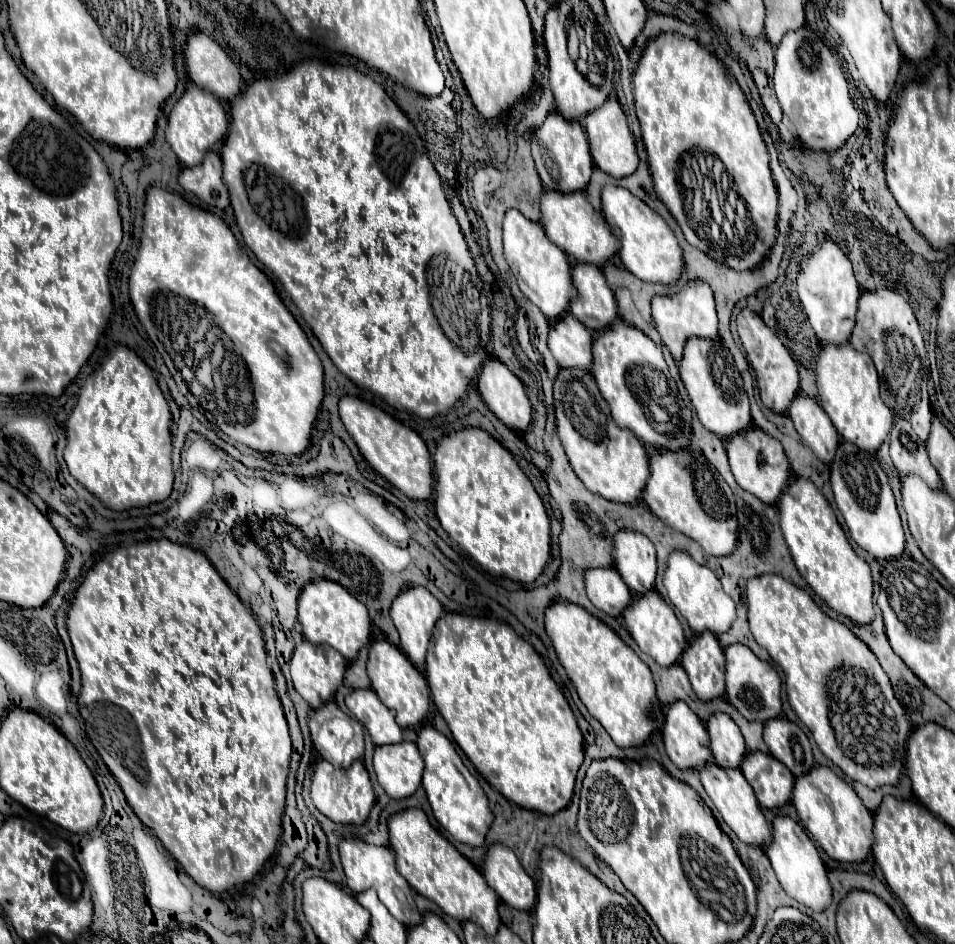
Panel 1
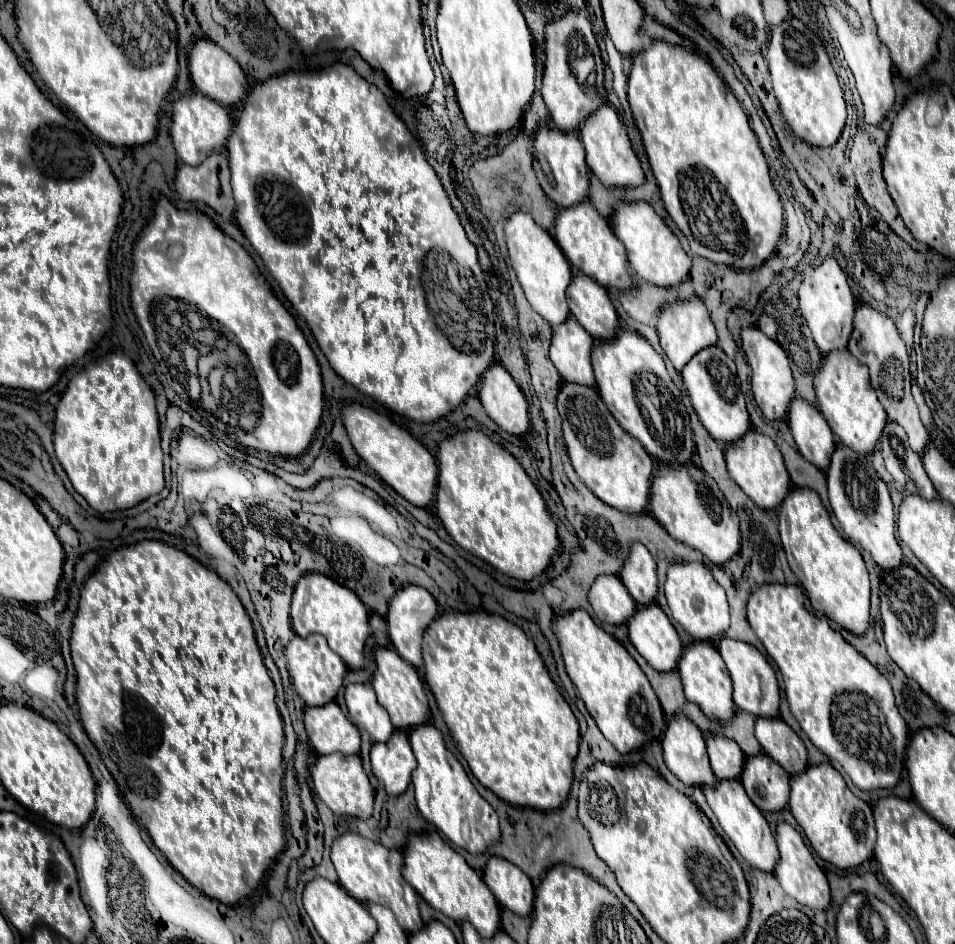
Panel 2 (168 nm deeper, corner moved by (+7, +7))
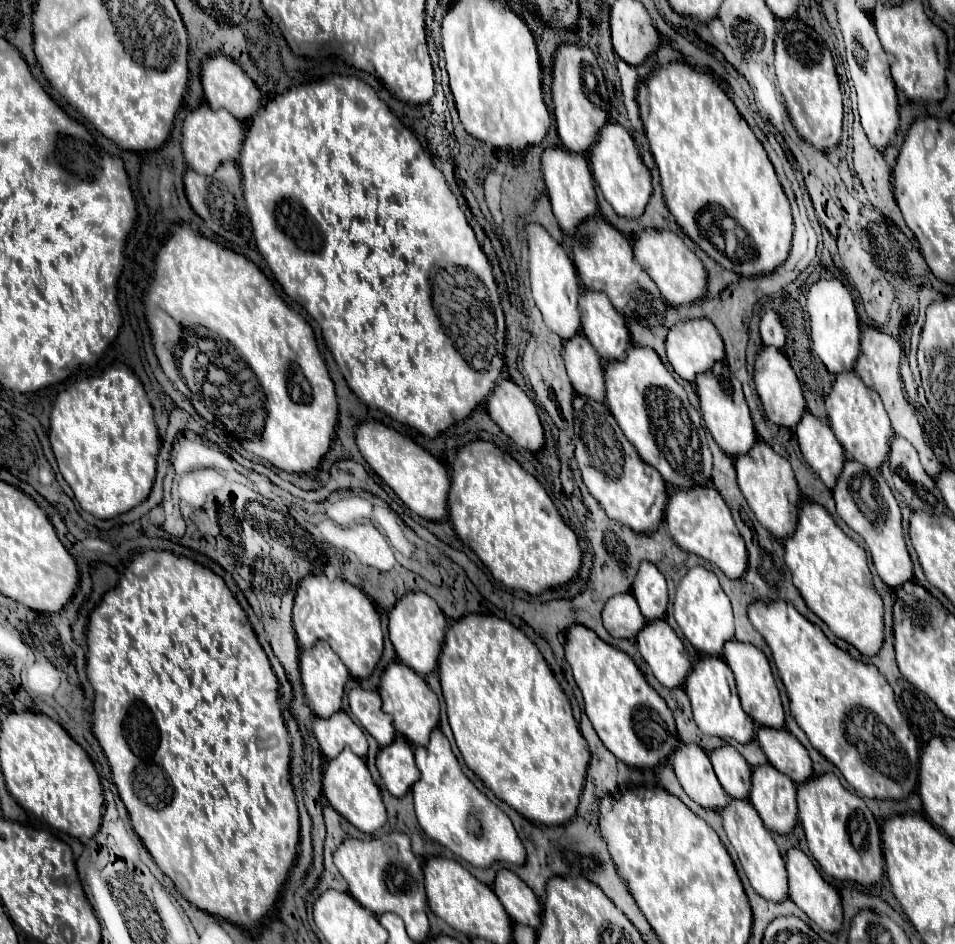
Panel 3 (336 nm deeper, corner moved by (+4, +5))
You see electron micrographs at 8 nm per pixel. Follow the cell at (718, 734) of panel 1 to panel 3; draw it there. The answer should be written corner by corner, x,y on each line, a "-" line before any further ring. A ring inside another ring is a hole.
722,746
710,754
712,768
730,798
746,800
750,794
752,768
732,746

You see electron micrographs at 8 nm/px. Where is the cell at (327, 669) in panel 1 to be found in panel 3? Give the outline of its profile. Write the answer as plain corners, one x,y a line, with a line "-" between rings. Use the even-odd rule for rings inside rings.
318,642
314,648
300,652
300,674
302,674
306,702
316,712
316,716
328,718
342,708
344,686
350,674
348,674
348,668
342,664
340,656
326,642

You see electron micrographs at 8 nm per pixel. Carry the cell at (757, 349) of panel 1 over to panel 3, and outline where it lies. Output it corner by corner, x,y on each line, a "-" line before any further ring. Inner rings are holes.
762,348
754,364
754,384
762,400
766,418
784,428
796,428
802,414
806,412
806,402
802,396
802,386
798,382
798,376
794,374
788,358
782,356
782,352
778,352
776,348

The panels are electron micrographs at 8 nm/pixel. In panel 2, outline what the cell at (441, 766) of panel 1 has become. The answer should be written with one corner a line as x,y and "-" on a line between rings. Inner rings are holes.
421,724
417,728
413,728
409,732
409,742
411,748
415,752
417,758
417,768
413,770
413,786
415,786
415,800
417,800
417,808
421,810
421,814
425,816
427,822
431,822
433,826
437,826
453,844
457,844
459,848
465,848
471,854
481,854
487,850
487,846
495,840
499,840
499,818
495,814
495,810
491,808
491,804
477,792
477,788
473,786
473,782
469,780
465,768
461,766
461,762
453,756
451,750
447,750
441,732
433,726
433,724

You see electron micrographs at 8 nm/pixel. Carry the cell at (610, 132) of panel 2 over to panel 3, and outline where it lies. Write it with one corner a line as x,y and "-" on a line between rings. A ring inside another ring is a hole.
608,122
602,128
590,152
590,166
596,184
600,186
604,198
614,208
614,212
622,218
640,218
652,196
652,178
650,178
650,170
644,166
640,158
640,152
632,136
620,124

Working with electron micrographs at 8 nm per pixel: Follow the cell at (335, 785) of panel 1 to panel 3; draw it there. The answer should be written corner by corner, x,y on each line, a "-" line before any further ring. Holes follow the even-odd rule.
350,750
342,752
338,758
330,760
330,764
324,770
324,780
322,780
322,790
330,806
340,812
348,822
352,822
358,830
364,834
374,834
380,830
386,822
386,806
380,796
380,788
370,776
370,770
364,762
364,758
358,758

